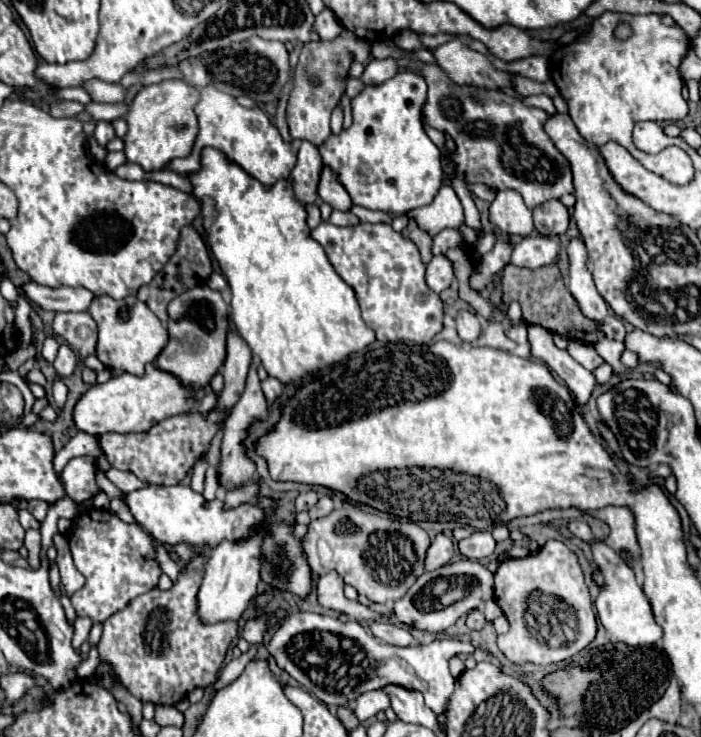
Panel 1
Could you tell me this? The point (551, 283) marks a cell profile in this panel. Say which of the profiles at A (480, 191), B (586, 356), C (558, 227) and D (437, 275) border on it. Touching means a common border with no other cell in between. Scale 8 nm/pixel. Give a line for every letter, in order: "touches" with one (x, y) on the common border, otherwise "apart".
A: apart
B: touches (582, 341)
C: apart
D: apart

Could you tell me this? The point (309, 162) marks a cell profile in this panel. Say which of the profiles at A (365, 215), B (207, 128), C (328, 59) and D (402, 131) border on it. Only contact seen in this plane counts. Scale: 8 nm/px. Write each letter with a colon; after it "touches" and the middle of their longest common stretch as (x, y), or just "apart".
A: apart
B: touches (296, 160)
C: touches (310, 142)
D: touches (320, 156)

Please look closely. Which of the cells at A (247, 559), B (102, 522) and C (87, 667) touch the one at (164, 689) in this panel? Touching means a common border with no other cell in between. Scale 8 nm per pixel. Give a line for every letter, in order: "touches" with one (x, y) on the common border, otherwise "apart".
A: touches (196, 602)
B: touches (127, 604)
C: touches (99, 654)

